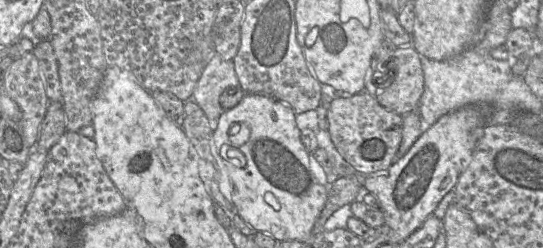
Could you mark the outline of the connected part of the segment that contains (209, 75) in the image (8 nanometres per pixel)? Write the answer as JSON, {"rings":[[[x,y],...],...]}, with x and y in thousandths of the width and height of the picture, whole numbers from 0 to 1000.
{"rings":[[[394,214],[378,266],[366,315],[354,399],[376,448],[381,476],[398,496],[413,440],[403,395],[420,351],[442,347],[433,290],[429,242],[413,242],[401,214]]]}

